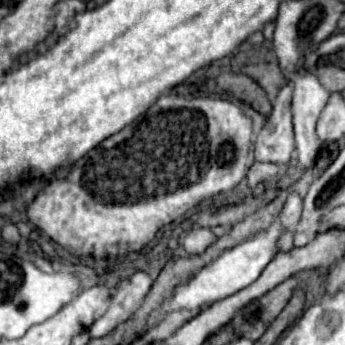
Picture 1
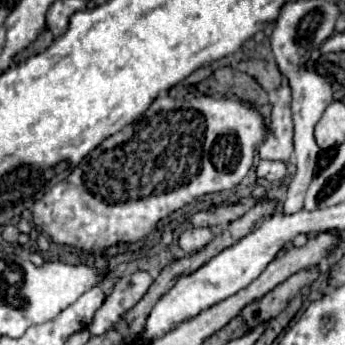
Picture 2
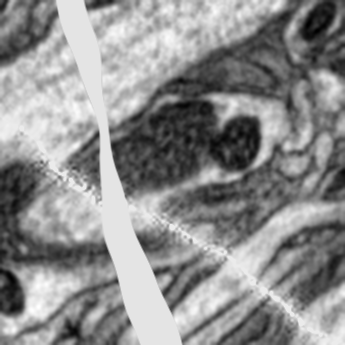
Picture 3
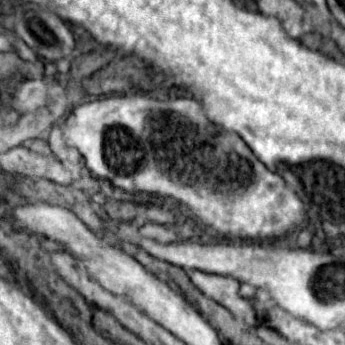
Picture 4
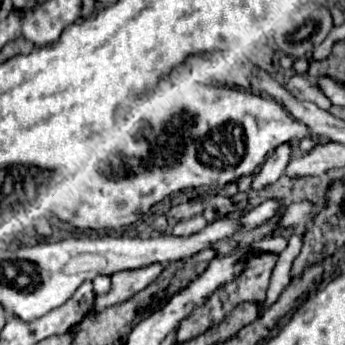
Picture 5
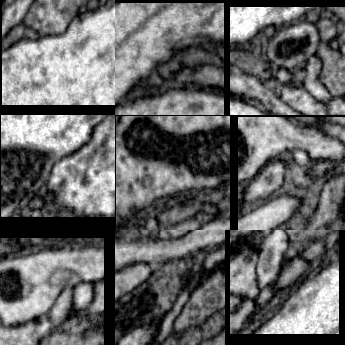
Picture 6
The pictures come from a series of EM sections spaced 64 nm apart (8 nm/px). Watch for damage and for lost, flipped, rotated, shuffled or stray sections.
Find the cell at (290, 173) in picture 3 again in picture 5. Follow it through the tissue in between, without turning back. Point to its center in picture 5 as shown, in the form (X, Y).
(322, 158)

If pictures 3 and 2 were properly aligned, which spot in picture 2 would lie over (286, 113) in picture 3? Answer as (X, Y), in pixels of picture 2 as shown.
(268, 121)

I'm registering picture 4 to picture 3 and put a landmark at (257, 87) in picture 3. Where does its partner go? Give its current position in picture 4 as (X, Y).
(101, 94)

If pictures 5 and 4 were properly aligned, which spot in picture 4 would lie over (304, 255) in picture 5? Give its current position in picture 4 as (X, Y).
(46, 260)

